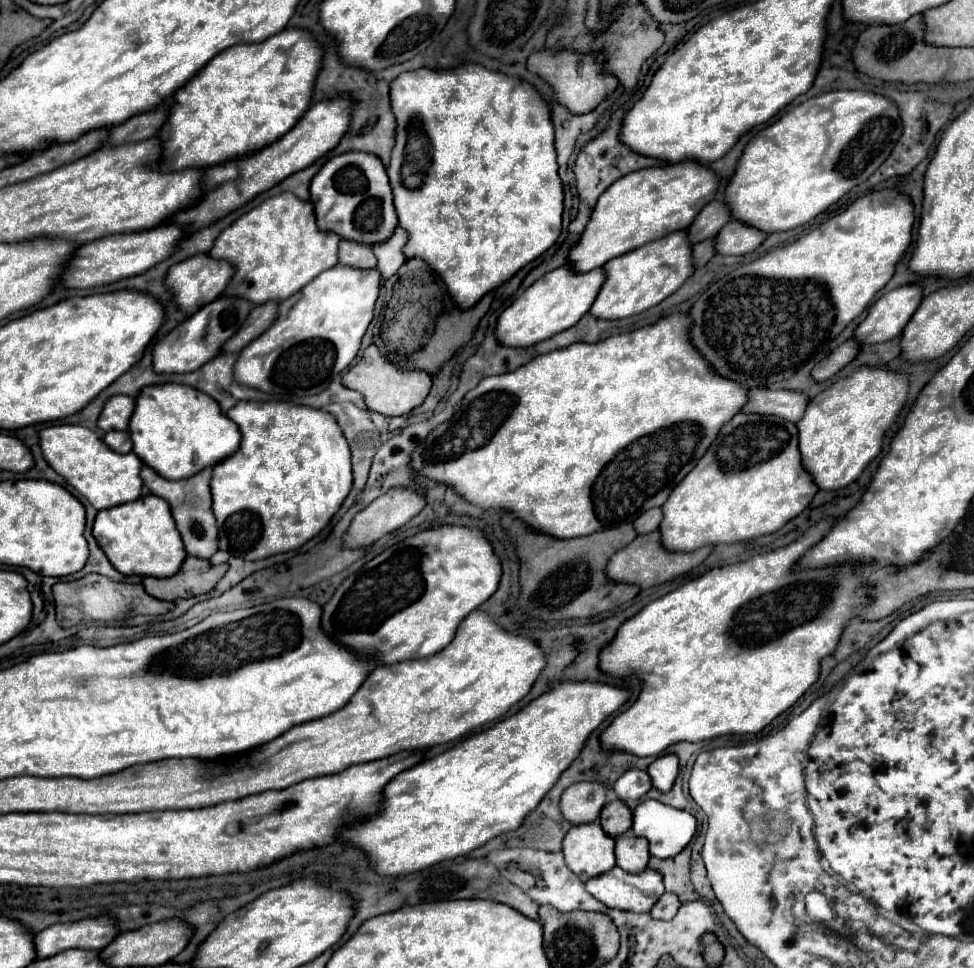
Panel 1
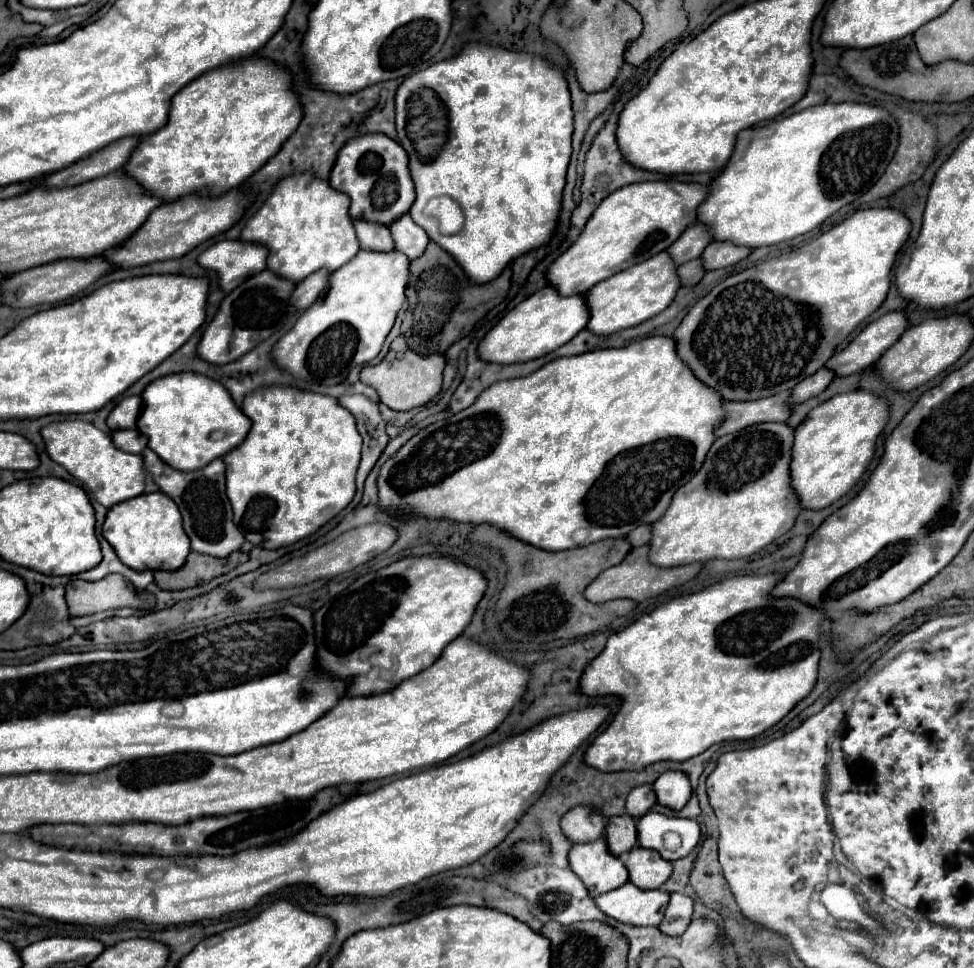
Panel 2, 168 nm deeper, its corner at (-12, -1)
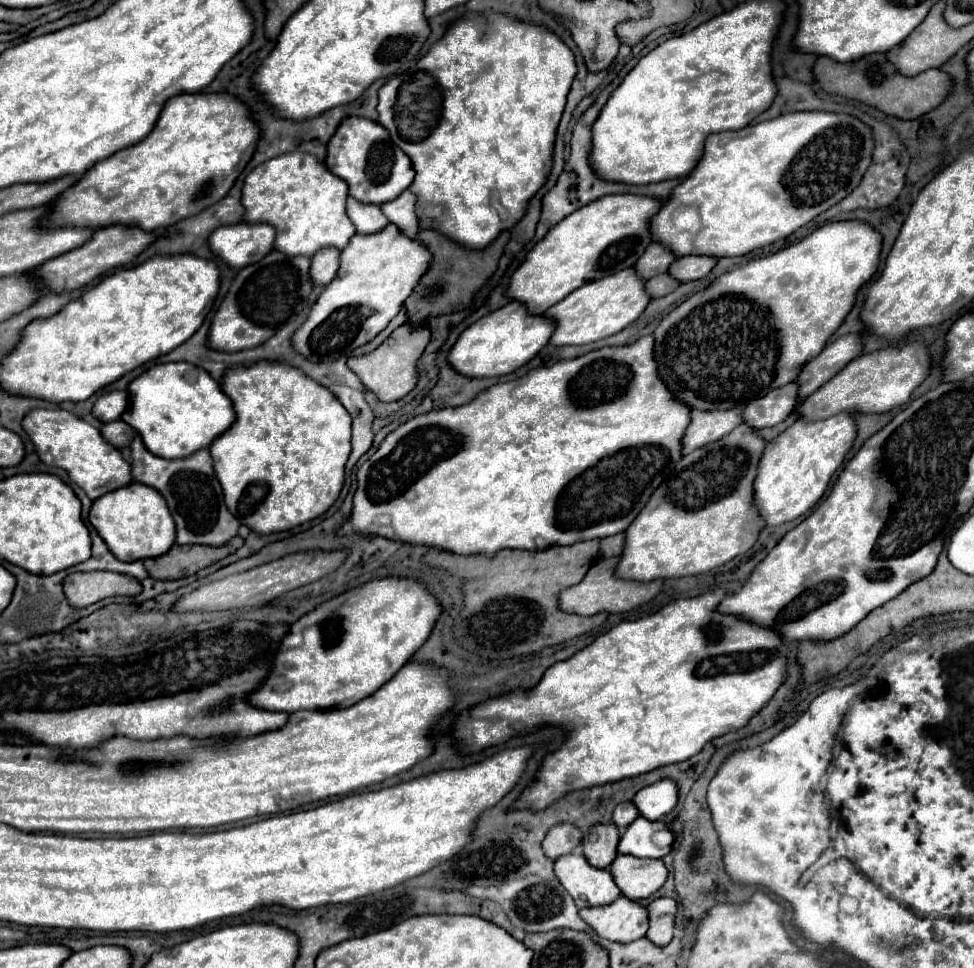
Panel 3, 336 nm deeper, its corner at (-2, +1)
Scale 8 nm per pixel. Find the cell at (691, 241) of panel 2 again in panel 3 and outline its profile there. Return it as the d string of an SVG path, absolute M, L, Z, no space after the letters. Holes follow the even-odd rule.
M650 243L646 253L634 265L634 269L640 273L642 279L648 281L650 277L664 273L674 259L676 255L670 249L666 249L662 243Z

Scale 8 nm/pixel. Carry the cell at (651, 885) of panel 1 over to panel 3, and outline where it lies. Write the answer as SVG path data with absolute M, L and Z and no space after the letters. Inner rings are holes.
M620 895L616 901L602 907L580 909L580 917L600 937L618 943L640 939L648 929L648 909L626 895Z

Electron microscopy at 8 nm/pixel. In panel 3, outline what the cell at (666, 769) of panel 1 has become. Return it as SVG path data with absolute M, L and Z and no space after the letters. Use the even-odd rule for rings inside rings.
M660 779L644 789L640 789L634 797L634 805L642 817L650 821L664 819L678 803L678 785L672 779Z

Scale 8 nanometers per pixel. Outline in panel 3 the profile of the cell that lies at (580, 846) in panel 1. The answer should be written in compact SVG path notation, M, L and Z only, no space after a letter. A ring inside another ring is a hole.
M570 853L554 861L554 873L572 895L578 909L608 905L618 899L620 889L608 869L594 869L582 853Z

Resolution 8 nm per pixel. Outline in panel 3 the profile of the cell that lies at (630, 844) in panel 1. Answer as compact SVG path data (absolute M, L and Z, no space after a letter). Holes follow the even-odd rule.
M618 855L610 865L610 873L620 891L634 901L656 893L668 875L662 859L638 859L632 855Z

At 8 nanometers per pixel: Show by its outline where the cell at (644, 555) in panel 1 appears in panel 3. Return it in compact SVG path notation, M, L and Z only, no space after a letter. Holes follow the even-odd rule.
M612 557L612 559L598 559L590 571L586 573L586 577L574 585L568 587L560 593L560 607L568 613L576 613L576 615L596 615L600 611L608 611L608 613L624 613L630 611L638 605L648 603L650 599L654 599L660 589L662 589L662 579L654 579L648 583L640 583L640 581L628 581L628 579L618 579L616 577L616 565L618 565L620 557Z

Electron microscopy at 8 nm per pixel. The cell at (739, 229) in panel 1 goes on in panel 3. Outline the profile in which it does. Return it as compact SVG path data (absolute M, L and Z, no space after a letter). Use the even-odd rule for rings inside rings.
M686 255L686 257L678 257L678 259L670 265L668 271L670 271L670 275L676 277L678 281L686 283L686 281L694 281L694 279L706 277L716 263L718 263L718 257Z

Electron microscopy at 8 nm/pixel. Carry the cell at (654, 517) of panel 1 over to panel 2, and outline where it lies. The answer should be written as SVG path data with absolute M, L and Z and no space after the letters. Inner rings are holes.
M640 525L640 527L636 527L634 531L630 531L630 533L626 535L626 539L630 541L632 547L648 545L648 543L650 543L650 525Z

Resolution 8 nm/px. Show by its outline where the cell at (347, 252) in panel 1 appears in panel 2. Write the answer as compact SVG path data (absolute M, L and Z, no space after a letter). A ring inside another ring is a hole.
M356 219L354 227L356 227L362 249L372 249L372 251L392 251L394 249L394 241L392 241L388 225Z

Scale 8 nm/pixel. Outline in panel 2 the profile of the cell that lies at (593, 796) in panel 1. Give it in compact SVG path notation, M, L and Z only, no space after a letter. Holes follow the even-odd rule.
M574 807L572 811L568 811L562 817L560 827L562 827L566 839L570 839L570 843L574 843L574 845L590 843L604 835L602 815L598 815L590 807Z

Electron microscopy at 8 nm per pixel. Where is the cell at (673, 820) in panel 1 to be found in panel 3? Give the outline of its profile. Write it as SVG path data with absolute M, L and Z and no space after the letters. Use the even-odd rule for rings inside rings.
M642 815L626 827L626 831L620 837L618 843L618 853L624 855L634 855L634 857L648 857L648 859L660 859L664 857L670 849L658 849L652 843L652 833L666 829L668 825L664 821L648 821Z

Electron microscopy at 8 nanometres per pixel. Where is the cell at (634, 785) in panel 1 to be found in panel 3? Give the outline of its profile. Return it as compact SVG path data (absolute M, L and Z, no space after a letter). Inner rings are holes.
M624 801L624 803L618 803L618 805L616 805L612 821L614 821L620 829L624 829L624 827L628 827L636 817L638 817L636 805L634 805L632 801Z

